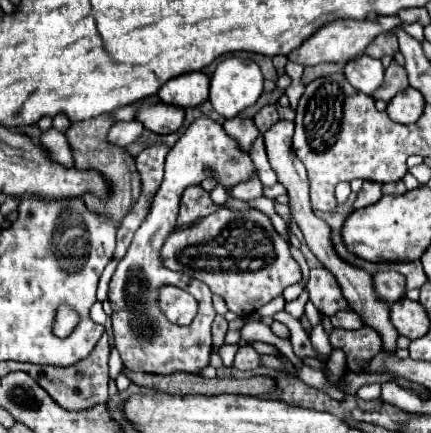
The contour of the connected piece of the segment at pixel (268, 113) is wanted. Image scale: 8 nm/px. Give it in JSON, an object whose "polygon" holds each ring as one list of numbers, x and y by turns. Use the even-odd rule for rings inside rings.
{"polygon":[[265,105,265,107,255,115,255,123,257,123,257,127,259,127,261,133,265,133,275,121,279,121,275,105]]}

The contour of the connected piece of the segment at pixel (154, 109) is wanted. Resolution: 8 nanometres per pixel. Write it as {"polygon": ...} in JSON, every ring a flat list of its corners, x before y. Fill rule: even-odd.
{"polygon":[[141,103,141,107,137,109,135,119,139,119,139,123,143,123,145,129,157,133,157,135,167,135,167,133,175,133,185,119,185,111,181,107,175,105,165,105,165,103]]}

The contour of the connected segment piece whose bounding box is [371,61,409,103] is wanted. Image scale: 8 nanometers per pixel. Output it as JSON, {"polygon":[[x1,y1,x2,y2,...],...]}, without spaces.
{"polygon":[[391,63,387,69,385,69,385,79,383,79,383,85,379,87,379,91,375,91,375,95,371,95,375,101,385,101,389,103,393,99,393,95,397,95,399,91,407,89,409,87,409,81,407,81,407,73,405,69,399,65,399,63]]}

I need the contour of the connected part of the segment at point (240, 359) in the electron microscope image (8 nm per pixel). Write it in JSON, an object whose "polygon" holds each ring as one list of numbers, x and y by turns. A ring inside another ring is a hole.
{"polygon":[[247,343,237,351,233,367,237,367,239,371,253,371,253,369,261,367,261,355,253,349,251,343]]}

